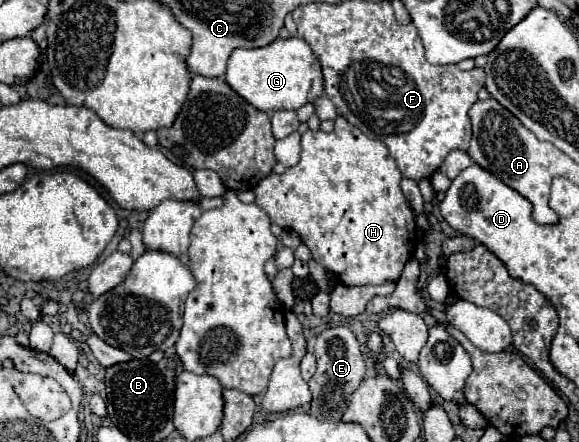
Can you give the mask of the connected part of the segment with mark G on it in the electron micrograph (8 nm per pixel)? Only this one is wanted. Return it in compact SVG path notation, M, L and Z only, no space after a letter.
M278 38L272 44L264 46L264 48L238 48L232 52L230 60L228 60L228 70L226 70L226 82L244 98L248 100L252 106L256 106L258 110L264 112L274 112L274 110L298 110L300 106L308 104L308 102L316 102L322 92L324 92L324 76L322 76L322 68L320 62L316 58L316 54L312 52L310 44L304 42L302 38Z

